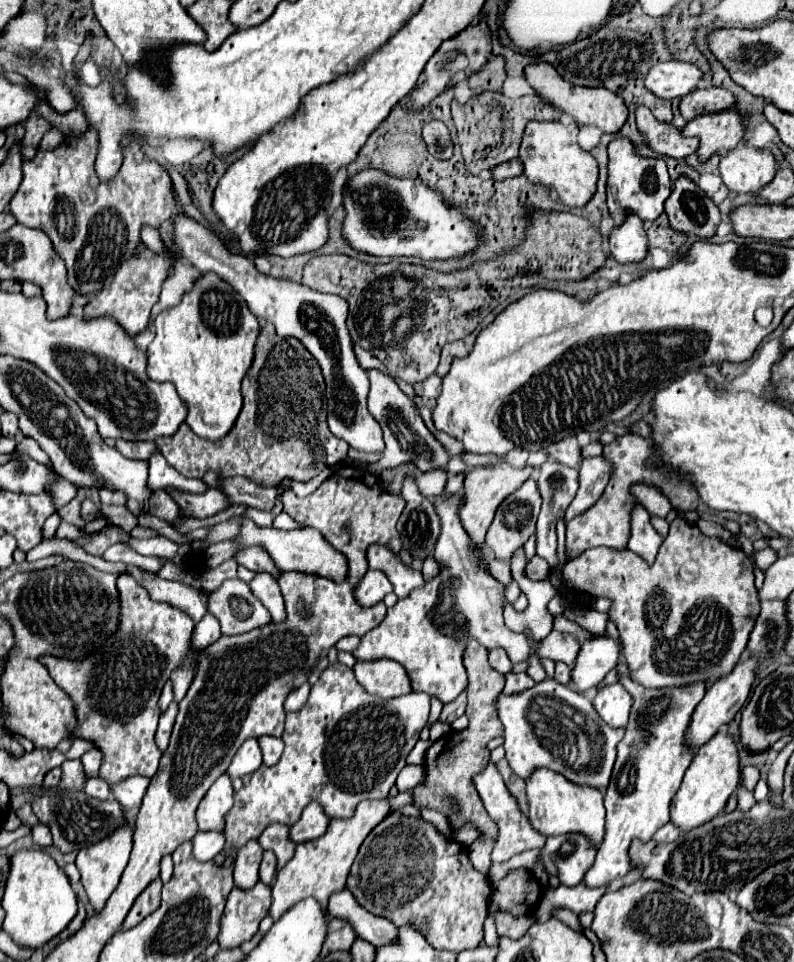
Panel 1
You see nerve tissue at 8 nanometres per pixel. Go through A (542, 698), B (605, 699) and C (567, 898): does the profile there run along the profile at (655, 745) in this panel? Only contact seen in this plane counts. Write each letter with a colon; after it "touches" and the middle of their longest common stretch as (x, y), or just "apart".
A: touches (615, 759)
B: touches (632, 700)
C: touches (593, 887)

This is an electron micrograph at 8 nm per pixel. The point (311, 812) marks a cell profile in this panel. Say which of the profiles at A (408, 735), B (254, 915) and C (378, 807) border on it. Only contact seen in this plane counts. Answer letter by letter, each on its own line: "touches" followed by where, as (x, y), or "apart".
A: touches (307, 805)
B: apart
C: touches (316, 837)

